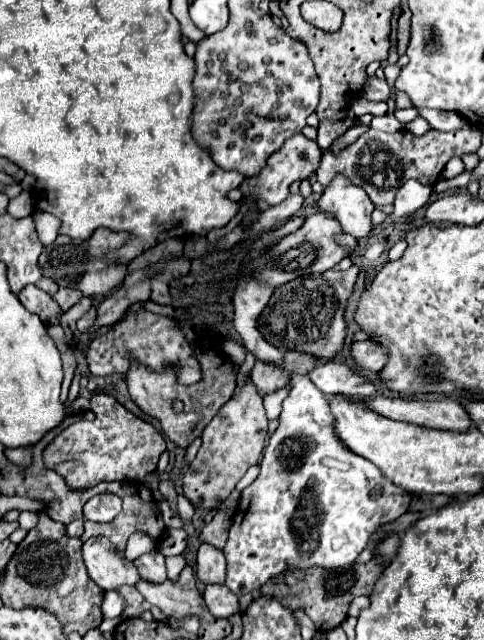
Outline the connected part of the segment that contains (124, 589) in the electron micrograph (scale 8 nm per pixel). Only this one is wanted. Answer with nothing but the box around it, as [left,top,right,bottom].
[118,585,167,622]

